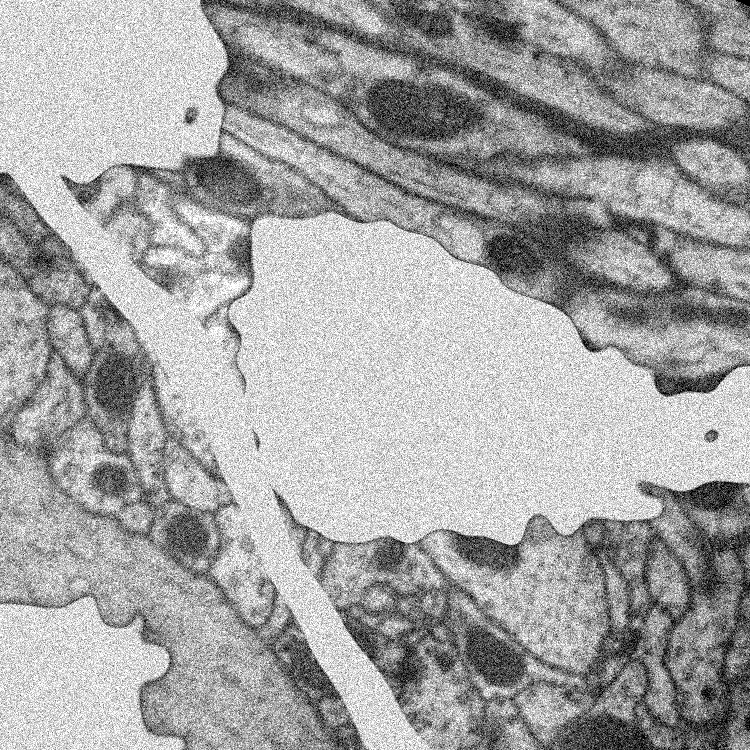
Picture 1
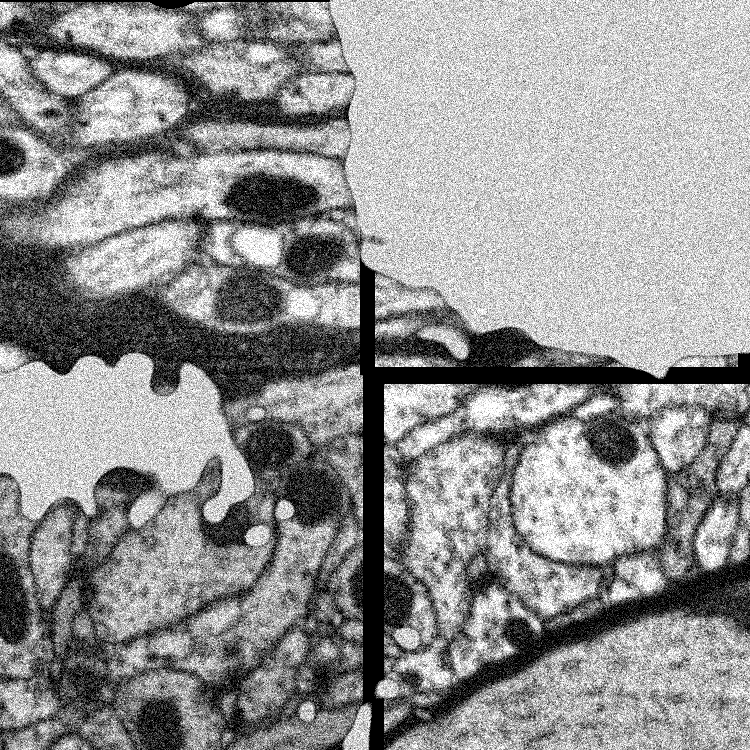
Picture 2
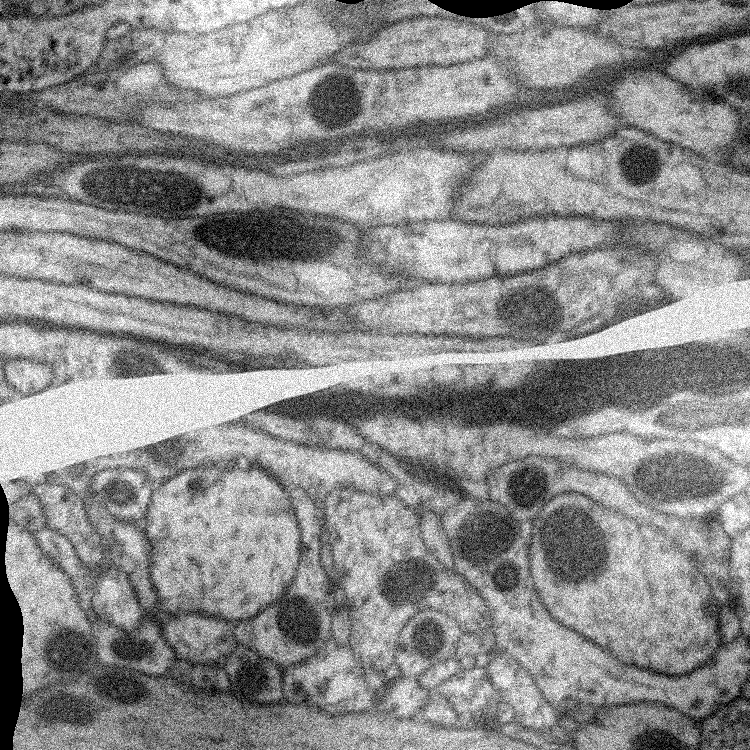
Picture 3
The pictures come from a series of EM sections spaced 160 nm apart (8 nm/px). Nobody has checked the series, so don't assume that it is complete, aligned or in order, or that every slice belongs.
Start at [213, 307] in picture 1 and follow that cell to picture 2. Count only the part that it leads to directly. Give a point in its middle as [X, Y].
[679, 433]

